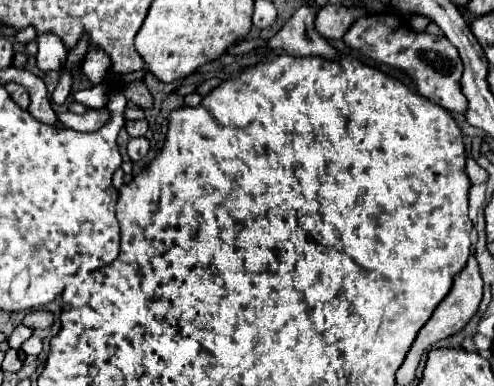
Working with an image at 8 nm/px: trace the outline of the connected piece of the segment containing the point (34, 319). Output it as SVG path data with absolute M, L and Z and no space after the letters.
M33 310L23 318L23 324L37 330L37 328L49 328L53 324L53 314L49 310Z

